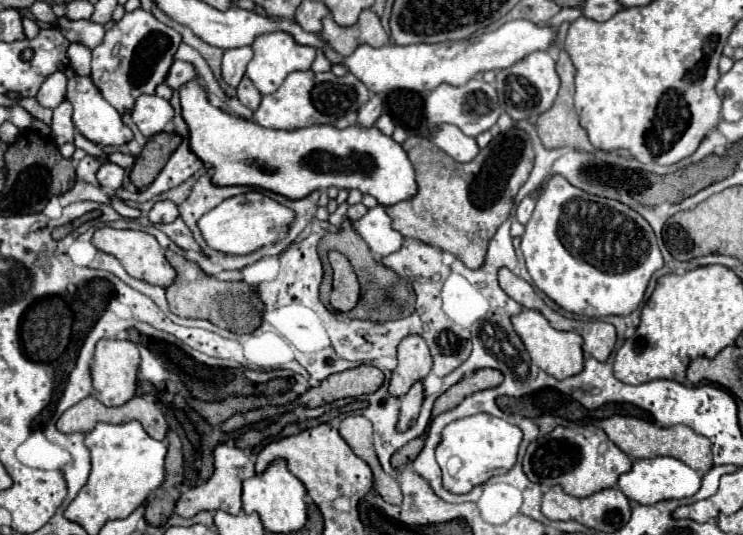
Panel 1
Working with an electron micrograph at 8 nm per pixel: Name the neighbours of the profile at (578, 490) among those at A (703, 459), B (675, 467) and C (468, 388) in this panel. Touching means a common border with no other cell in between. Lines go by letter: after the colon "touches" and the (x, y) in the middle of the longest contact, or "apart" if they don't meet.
A: touches (610, 440)
B: touches (623, 473)
C: apart

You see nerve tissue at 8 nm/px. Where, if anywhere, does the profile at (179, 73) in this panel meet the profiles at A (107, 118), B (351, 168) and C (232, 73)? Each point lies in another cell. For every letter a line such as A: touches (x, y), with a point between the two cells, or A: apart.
A: apart
B: touches (187, 81)
C: apart

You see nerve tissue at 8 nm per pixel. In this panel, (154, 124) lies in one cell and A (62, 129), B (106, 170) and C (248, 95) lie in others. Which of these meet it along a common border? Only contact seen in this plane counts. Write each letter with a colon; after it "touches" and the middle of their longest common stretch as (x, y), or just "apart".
A: apart
B: apart
C: apart

